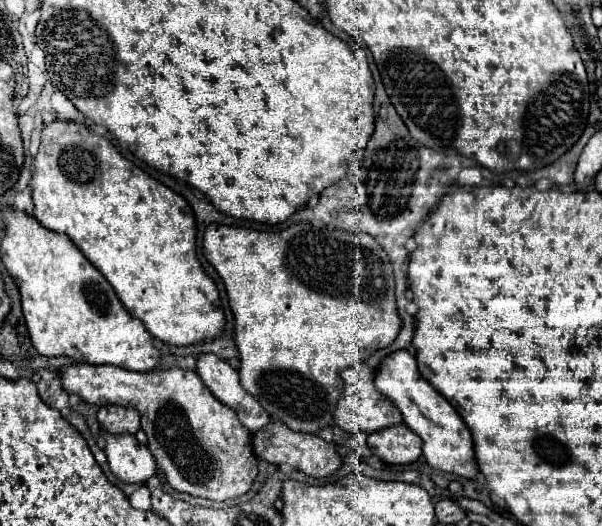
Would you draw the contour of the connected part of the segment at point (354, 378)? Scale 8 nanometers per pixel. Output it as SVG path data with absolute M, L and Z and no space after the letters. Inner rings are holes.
M359 362L351 368L345 368L341 372L341 378L345 382L345 388L343 388L343 394L341 394L337 410L335 410L335 424L339 428L343 428L347 432L367 432L367 434L371 434L371 432L377 432L381 428L403 422L399 408L375 388L375 382L373 382L375 370L369 368L365 362Z

